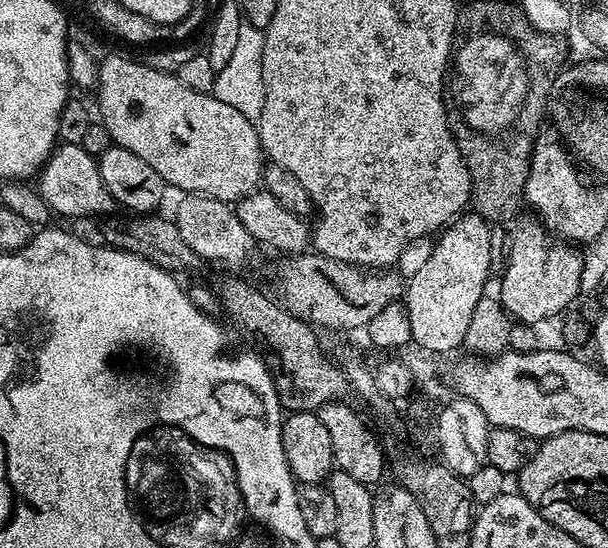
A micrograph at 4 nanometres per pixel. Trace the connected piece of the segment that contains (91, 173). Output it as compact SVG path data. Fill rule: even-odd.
M61 144L54 149L36 175L35 189L41 194L54 215L62 214L65 218L97 218L100 214L109 216L118 209L111 192L107 192L107 184L103 184L103 176L97 167L97 158L88 154L79 144Z

